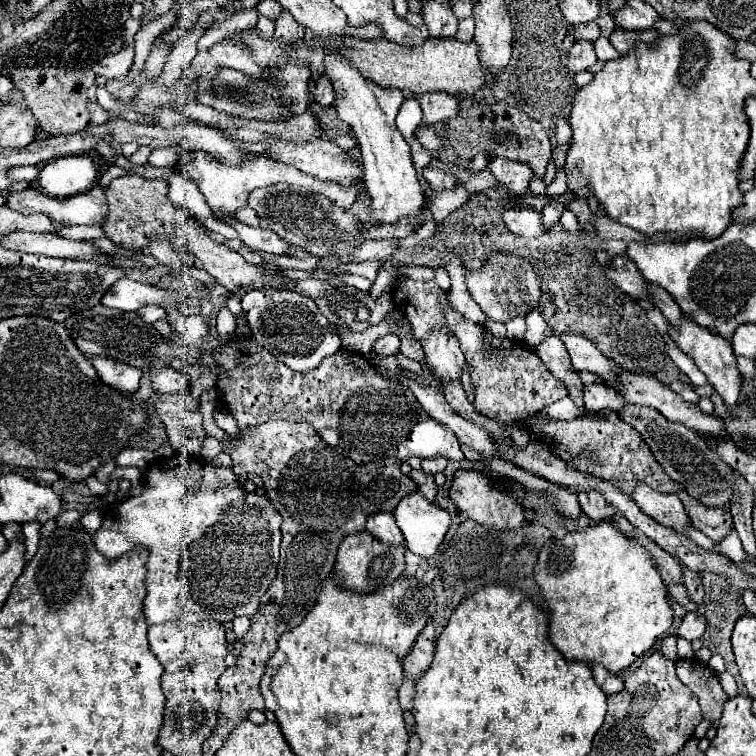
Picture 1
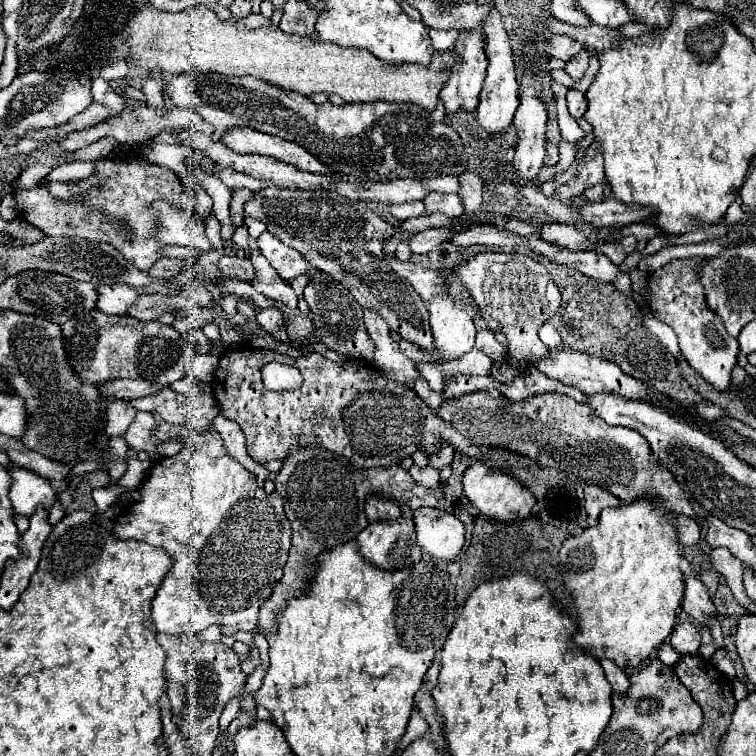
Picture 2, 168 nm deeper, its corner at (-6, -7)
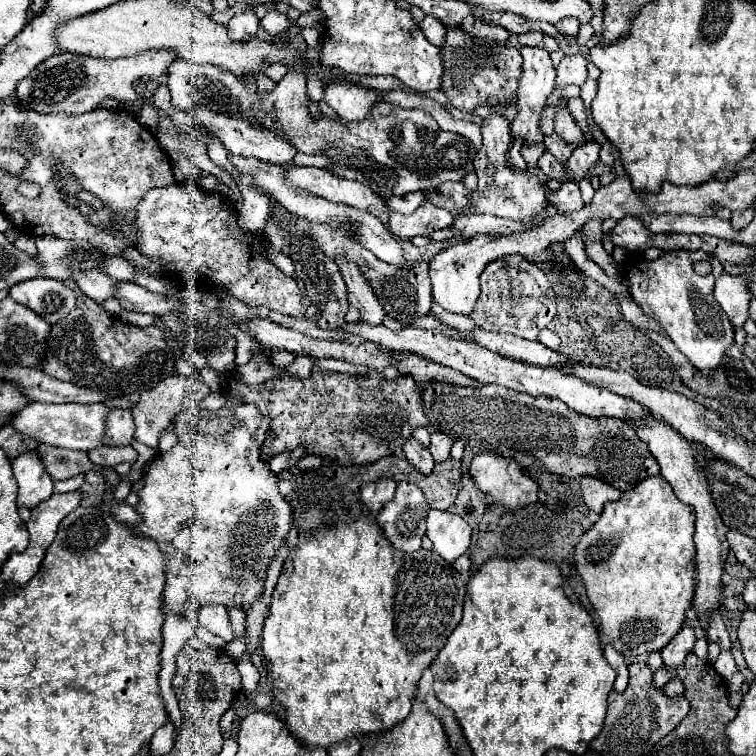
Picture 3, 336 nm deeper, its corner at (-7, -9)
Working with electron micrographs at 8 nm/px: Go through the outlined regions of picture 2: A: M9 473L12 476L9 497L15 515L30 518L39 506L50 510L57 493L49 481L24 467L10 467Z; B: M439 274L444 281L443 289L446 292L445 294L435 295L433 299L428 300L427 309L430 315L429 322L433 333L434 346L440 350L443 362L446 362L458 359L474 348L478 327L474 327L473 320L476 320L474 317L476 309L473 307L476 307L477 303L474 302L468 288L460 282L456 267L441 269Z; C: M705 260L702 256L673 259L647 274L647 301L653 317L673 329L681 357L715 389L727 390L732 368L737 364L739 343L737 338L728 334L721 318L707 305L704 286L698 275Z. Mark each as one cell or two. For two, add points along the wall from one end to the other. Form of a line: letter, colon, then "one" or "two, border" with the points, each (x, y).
A: one
B: one
C: one

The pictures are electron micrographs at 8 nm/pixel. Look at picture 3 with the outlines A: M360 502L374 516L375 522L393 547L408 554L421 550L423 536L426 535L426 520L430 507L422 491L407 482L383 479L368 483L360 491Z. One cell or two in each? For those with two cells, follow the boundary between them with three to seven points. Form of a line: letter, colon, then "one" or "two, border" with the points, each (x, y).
A: two, border (398, 482), (394, 497), (375, 516)

